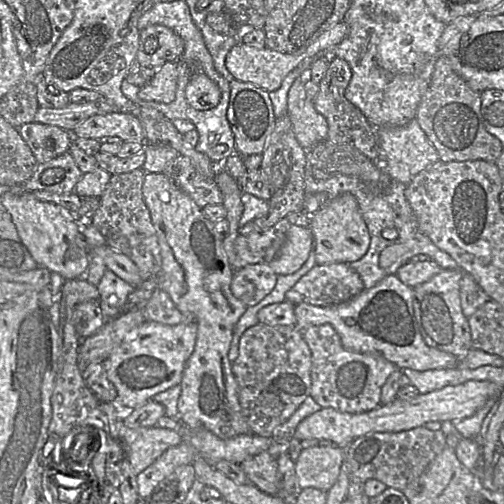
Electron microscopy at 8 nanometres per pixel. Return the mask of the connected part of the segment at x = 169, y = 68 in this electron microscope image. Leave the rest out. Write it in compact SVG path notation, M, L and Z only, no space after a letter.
M167 62L146 85L140 87L138 100L170 103L175 98L177 81L177 64L175 62Z

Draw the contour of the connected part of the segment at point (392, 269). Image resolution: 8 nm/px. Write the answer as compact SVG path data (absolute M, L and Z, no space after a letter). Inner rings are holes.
M347 175L323 180L315 180L312 176L308 176L305 184L306 193L322 193L327 195L330 200L344 192L349 192L357 198L371 241L367 253L360 260L350 263L349 267L360 275L365 289L374 287L388 275L396 274L400 267L407 264L416 255L427 255L442 270L459 268L456 261L448 253L439 249L420 231L415 215L404 196L405 184L393 180L385 190L376 192L366 187L359 179ZM393 245L402 245L406 251L389 266L383 268L380 266L381 254L386 248Z

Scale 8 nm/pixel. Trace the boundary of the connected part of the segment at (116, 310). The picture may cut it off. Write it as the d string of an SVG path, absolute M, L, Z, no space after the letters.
M107 270L97 285L97 289L103 315L107 320L111 320L118 317L124 310L127 297L135 287Z

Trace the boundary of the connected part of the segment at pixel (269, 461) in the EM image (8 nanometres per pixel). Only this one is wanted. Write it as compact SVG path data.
M268 451L244 460L240 466L247 475L249 484L266 494L278 496L277 463Z

